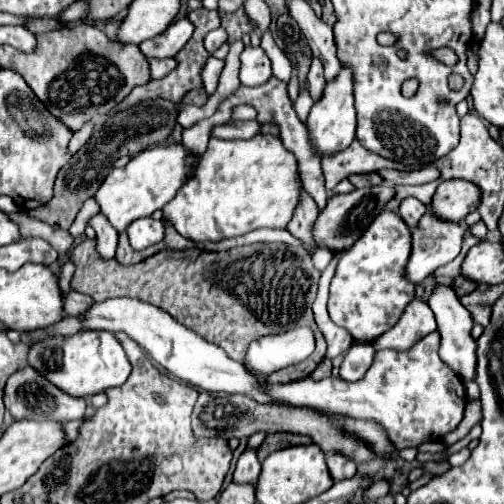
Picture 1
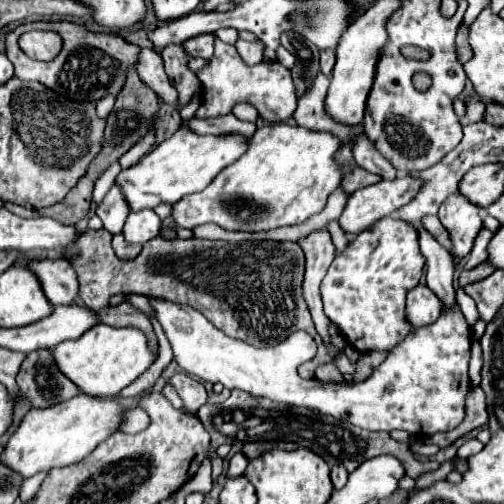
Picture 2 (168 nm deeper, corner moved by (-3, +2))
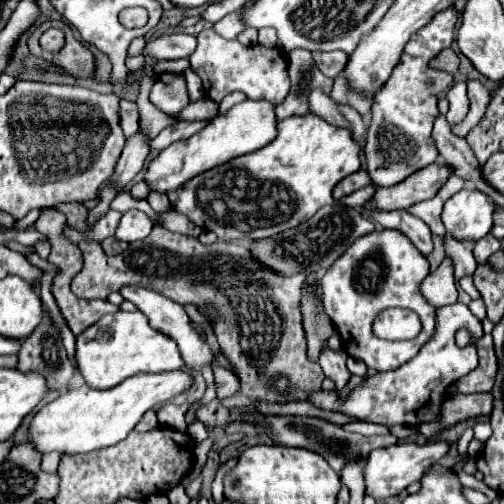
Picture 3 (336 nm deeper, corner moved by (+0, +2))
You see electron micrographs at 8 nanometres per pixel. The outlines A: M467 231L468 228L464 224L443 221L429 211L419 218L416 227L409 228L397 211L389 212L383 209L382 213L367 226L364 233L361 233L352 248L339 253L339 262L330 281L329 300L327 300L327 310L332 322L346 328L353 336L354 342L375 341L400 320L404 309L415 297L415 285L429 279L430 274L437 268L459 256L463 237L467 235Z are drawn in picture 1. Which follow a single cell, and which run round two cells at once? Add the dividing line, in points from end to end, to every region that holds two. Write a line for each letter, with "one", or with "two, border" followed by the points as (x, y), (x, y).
A: two, border (409, 228), (410, 251), (403, 275), (415, 284)

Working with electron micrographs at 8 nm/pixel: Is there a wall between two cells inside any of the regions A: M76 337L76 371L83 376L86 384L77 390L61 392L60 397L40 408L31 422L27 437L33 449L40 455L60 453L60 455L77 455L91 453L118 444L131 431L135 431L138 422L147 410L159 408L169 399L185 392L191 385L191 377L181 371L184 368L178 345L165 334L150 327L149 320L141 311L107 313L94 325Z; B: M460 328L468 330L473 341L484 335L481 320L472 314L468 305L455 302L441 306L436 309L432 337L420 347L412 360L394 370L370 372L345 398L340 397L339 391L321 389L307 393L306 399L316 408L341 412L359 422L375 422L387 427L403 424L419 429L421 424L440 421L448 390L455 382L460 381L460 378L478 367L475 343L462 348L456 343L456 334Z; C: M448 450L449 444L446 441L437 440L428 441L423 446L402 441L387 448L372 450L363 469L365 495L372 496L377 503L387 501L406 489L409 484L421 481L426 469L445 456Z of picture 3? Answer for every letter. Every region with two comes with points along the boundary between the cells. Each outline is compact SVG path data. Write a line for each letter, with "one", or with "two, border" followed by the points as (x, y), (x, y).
A: two, border (179, 369), (136, 373), (120, 384), (107, 389), (95, 389), (86, 385)
B: one
C: one

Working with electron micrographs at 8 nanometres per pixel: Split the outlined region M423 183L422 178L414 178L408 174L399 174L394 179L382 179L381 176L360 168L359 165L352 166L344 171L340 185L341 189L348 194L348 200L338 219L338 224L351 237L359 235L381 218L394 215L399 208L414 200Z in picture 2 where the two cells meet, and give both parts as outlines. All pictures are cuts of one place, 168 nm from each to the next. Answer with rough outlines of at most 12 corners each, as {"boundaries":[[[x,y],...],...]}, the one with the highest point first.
{"boundaries":[[[356,165],[344,171],[340,187],[351,195],[381,176]],[[399,174],[348,195],[351,237],[415,199],[422,178]]]}

